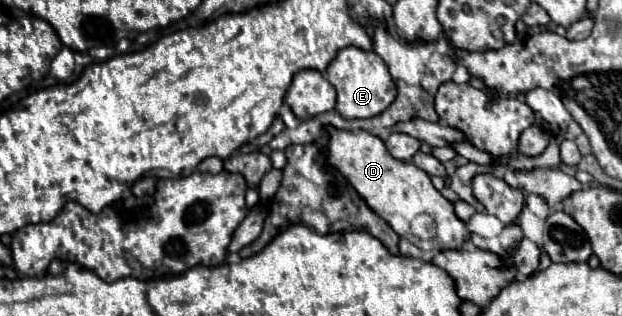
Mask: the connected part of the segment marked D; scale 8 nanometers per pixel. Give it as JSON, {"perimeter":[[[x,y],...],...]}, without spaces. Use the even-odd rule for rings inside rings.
{"perimeter":[[[329,127],[329,135],[331,135],[331,141],[327,147],[329,165],[341,171],[341,175],[357,189],[357,193],[367,201],[367,205],[379,217],[383,217],[399,237],[409,239],[413,245],[417,245],[423,251],[457,249],[469,241],[471,233],[467,229],[467,223],[455,215],[455,205],[447,201],[433,187],[431,177],[423,169],[419,169],[413,163],[393,159],[385,143],[377,135],[371,135],[369,131],[353,133],[353,131],[339,131]],[[421,213],[431,215],[437,225],[437,235],[433,239],[419,239],[411,233],[411,221]]]}

